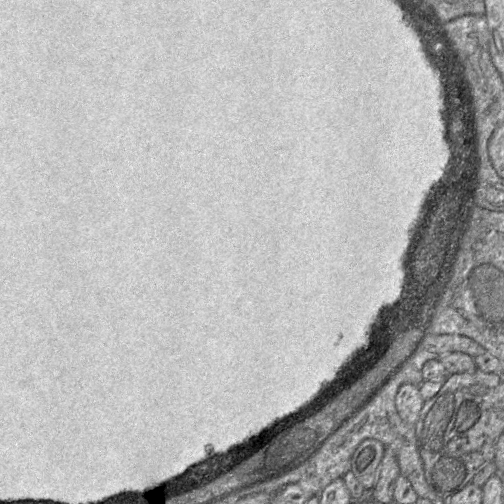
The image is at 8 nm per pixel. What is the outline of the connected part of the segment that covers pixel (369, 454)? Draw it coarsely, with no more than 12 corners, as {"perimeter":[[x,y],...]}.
{"perimeter":[[364,440],[351,471],[368,491],[375,485],[385,447]]}

